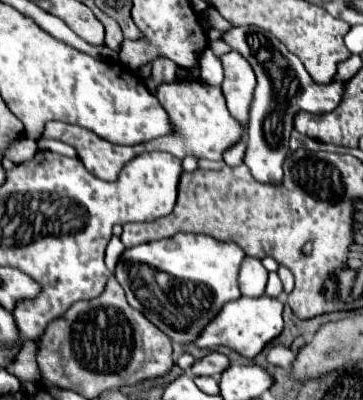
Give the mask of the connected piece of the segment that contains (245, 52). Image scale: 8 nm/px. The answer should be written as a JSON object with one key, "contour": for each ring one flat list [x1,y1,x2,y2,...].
{"contour":[[234,27,222,37,234,51,238,51,252,65,256,73,254,101,250,107,250,121,246,127,248,147,244,163,250,167,252,177,260,183,280,183,282,181,282,161,288,155,288,137,294,127,294,117,300,111,308,113,328,113,338,107,344,95,344,81,334,81,330,85,316,85,306,73,302,61,294,57,276,37,258,27]]}

